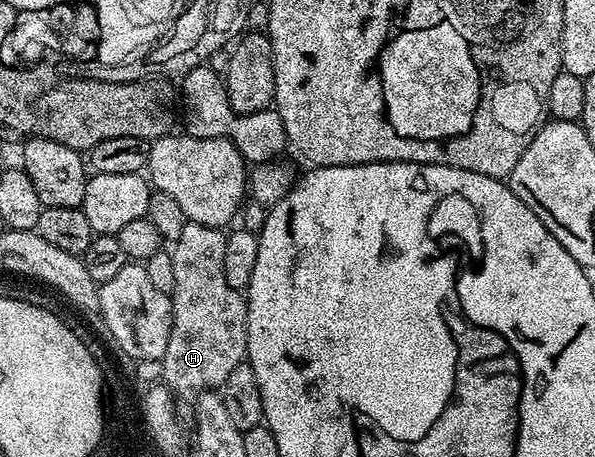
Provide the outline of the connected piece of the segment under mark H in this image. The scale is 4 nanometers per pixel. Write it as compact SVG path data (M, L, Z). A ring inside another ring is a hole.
M188 223L171 245L174 262L174 290L172 298L172 325L170 338L166 342L166 354L158 368L164 377L163 385L172 392L177 401L195 401L209 390L219 389L234 370L234 366L245 363L248 351L248 301L245 293L226 282L226 270L222 270L222 258L226 256L228 237L225 229Z

